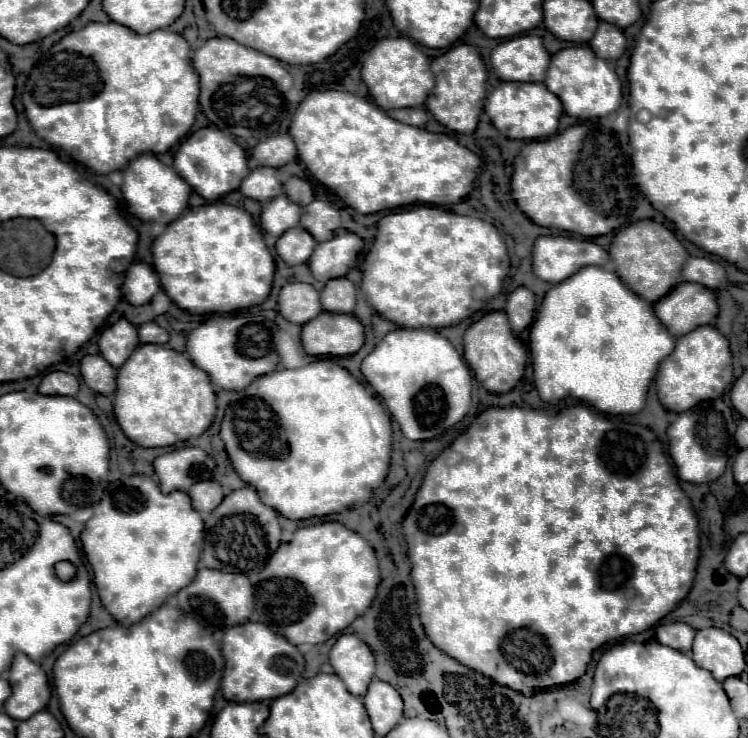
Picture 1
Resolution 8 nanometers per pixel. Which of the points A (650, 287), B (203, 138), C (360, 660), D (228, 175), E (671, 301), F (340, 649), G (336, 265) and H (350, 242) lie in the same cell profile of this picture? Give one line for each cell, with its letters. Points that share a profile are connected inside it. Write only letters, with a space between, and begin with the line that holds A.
A
B D
C F
E
G H

